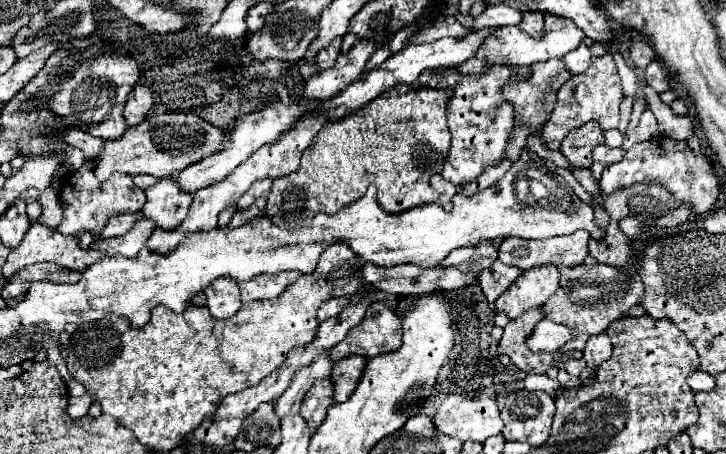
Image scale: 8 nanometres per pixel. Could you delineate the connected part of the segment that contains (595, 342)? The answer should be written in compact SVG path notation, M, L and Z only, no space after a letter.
M606 332L596 334L588 340L584 348L584 360L590 368L598 368L602 362L606 362L612 356L612 342Z

